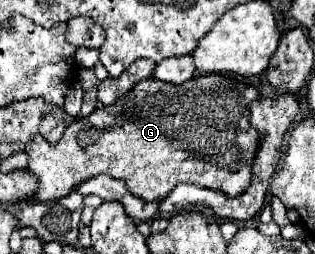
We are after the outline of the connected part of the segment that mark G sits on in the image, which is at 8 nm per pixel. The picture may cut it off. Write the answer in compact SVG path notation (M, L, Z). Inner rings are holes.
M221 74L191 78L187 84L181 86L171 86L157 78L143 80L137 84L137 88L121 96L115 104L111 106L97 104L91 116L73 120L65 128L63 138L57 144L43 140L43 136L35 136L31 140L31 144L27 146L29 154L27 168L35 176L39 176L39 188L35 192L35 200L45 202L55 200L57 196L65 196L83 180L89 180L103 172L113 178L123 178L127 182L129 192L147 202L161 200L167 192L171 192L177 184L183 182L211 188L227 194L229 198L235 198L243 194L251 184L251 168L255 152L259 150L261 136L257 128L253 128L249 122L249 106L253 104L253 100L261 98L263 96L257 88Z

